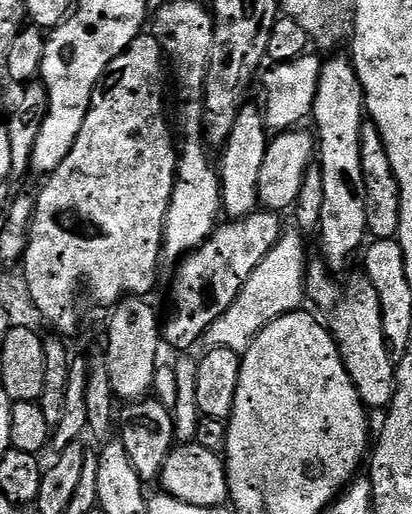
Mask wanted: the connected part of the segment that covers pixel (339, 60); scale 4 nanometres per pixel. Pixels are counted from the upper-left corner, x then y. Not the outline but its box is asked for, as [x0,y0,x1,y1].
[312,56,368,271]

